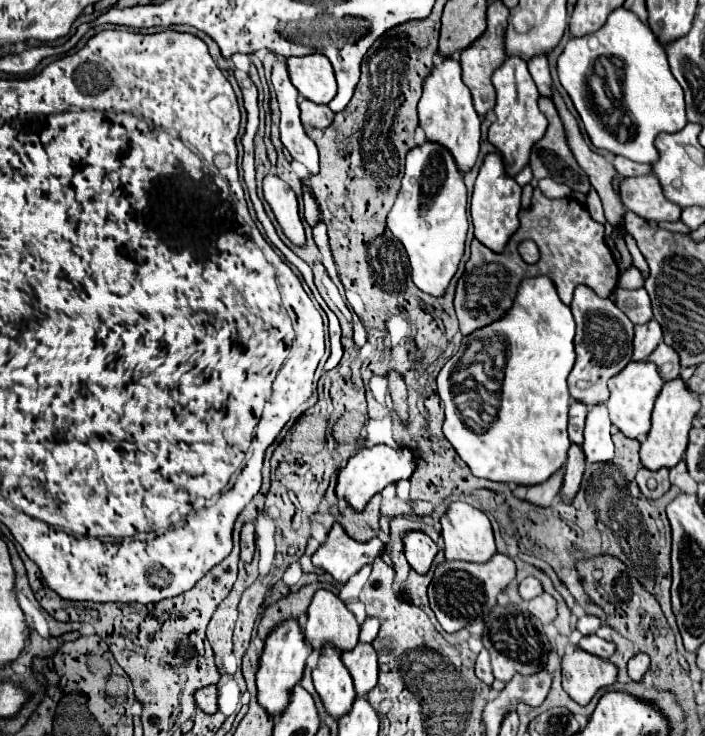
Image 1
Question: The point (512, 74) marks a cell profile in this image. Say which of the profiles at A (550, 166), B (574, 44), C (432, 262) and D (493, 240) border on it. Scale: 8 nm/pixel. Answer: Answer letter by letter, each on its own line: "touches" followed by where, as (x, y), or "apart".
A: touches (545, 129)
B: apart
C: apart
D: touches (504, 163)

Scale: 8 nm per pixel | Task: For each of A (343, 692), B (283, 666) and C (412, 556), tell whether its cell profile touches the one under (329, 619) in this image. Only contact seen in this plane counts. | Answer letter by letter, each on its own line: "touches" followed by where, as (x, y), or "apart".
A: touches (332, 647)
B: touches (305, 641)
C: apart

